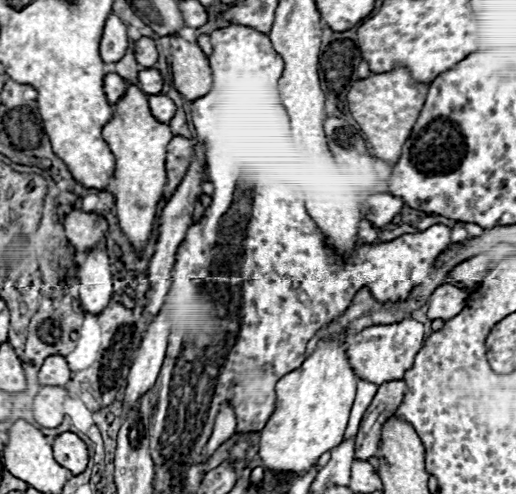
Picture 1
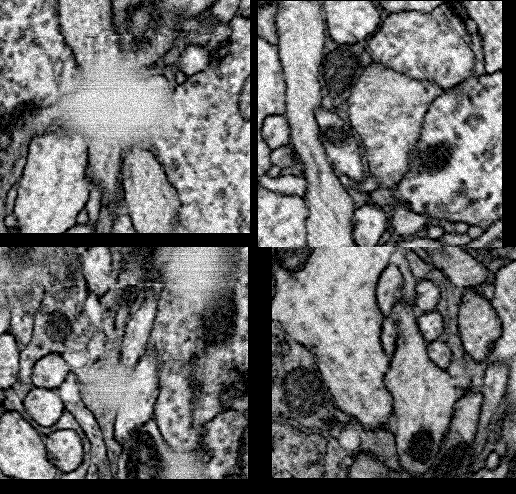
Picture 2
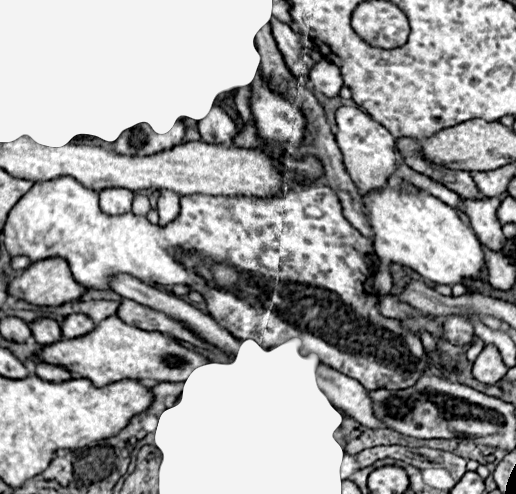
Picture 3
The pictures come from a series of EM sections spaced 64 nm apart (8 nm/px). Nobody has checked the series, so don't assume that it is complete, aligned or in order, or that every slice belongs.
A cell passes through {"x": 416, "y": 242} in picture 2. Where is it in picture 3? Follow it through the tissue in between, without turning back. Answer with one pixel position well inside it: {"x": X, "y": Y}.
{"x": 242, "y": 100}

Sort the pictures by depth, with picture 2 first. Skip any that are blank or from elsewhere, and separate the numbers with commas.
2, 3, 1

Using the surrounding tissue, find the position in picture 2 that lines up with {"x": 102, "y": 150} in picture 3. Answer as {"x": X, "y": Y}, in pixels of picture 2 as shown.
{"x": 321, "y": 106}

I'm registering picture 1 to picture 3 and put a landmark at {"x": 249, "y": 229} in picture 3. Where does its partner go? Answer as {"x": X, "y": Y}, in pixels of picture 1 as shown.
{"x": 285, "y": 248}

